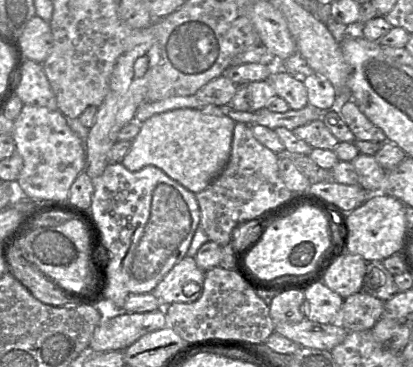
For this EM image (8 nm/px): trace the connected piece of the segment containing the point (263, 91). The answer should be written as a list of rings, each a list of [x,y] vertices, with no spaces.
[[[268,81],[245,82],[238,85],[228,105],[237,111],[255,112],[266,108],[268,101],[275,96],[275,89]]]

